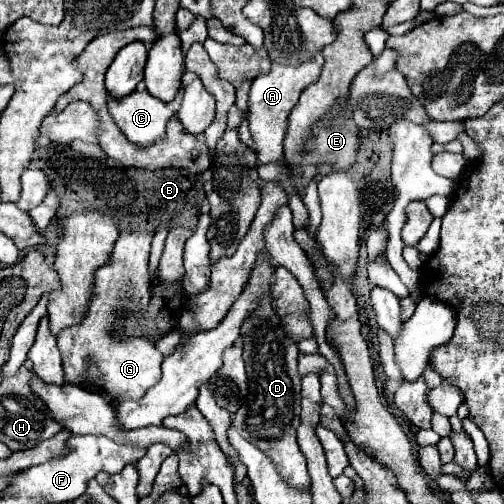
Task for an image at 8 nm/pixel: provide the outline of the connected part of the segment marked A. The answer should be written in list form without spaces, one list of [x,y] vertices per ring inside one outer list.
[[[320,56],[300,66],[282,66],[274,62],[270,74],[258,76],[252,82],[250,98],[248,98],[248,124],[252,138],[256,140],[258,146],[258,164],[270,164],[284,156],[282,140],[284,140],[284,128],[288,128],[288,112],[292,112],[292,108],[296,106],[302,88],[308,88],[318,80],[320,70],[322,70]]]

